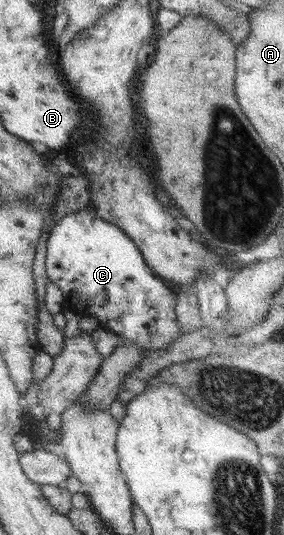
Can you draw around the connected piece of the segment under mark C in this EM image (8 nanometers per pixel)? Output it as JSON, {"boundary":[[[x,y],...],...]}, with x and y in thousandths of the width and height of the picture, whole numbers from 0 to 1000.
{"boundary":[[[324,391],[254,394],[211,407],[176,432],[158,503],[173,527],[208,535],[222,546],[225,579],[254,579],[289,593],[331,591],[352,602],[349,611],[525,656],[592,647],[641,624],[620,602],[613,538],[507,490],[479,456],[419,422],[331,404],[327,398]]]}

